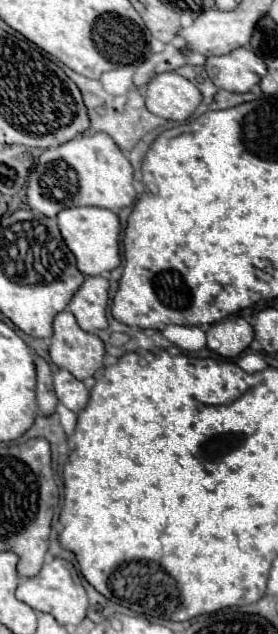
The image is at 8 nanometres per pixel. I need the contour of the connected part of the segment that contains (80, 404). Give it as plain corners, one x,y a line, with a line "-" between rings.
60,369
60,371
54,373
54,389
56,389
60,403
64,403
74,413
82,411
88,403
88,389
84,387
82,381
78,381
66,369

